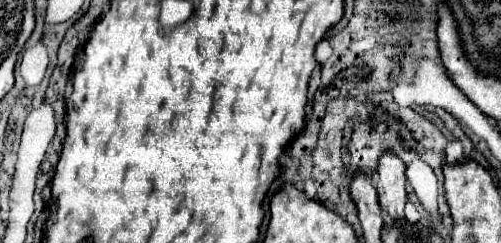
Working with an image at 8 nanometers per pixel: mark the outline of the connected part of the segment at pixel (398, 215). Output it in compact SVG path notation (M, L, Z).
M383 153L379 159L379 183L375 183L381 209L389 217L389 221L405 219L403 209L407 203L405 191L405 163L395 153Z

